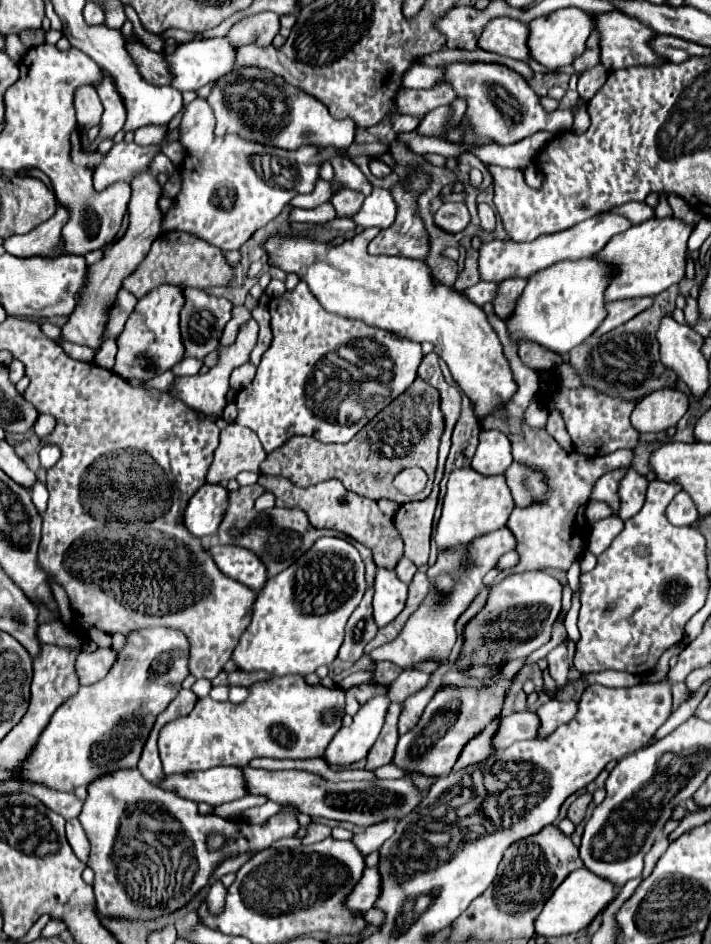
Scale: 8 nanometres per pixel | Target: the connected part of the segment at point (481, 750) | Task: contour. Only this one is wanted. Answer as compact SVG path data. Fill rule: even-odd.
M494 722L494 724L490 724L478 738L474 738L472 742L468 742L466 744L466 748L462 750L462 754L460 754L460 758L458 758L458 762L454 764L454 770L460 770L460 768L466 768L466 766L470 766L470 764L476 764L476 762L480 762L480 760L484 760L486 756L490 756L494 750L490 748L490 738L494 736L494 732L496 732L496 728L498 728L498 722Z

